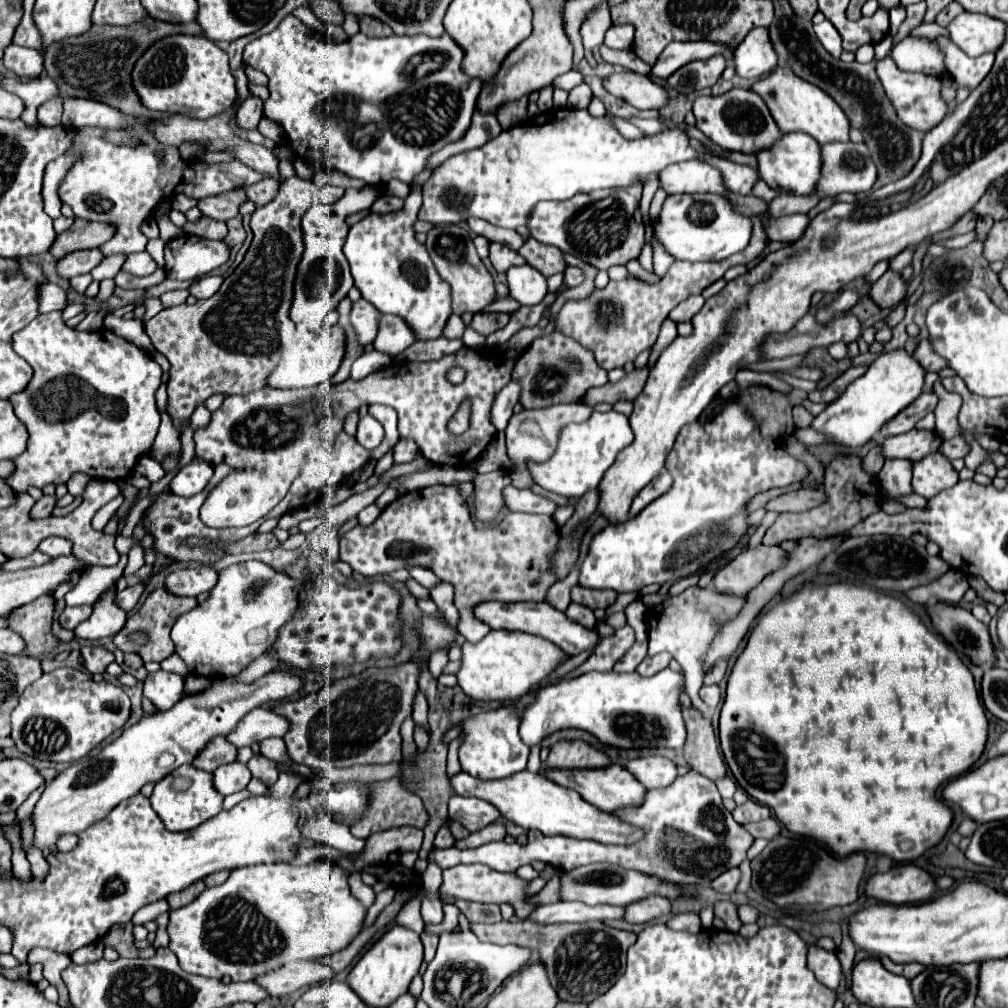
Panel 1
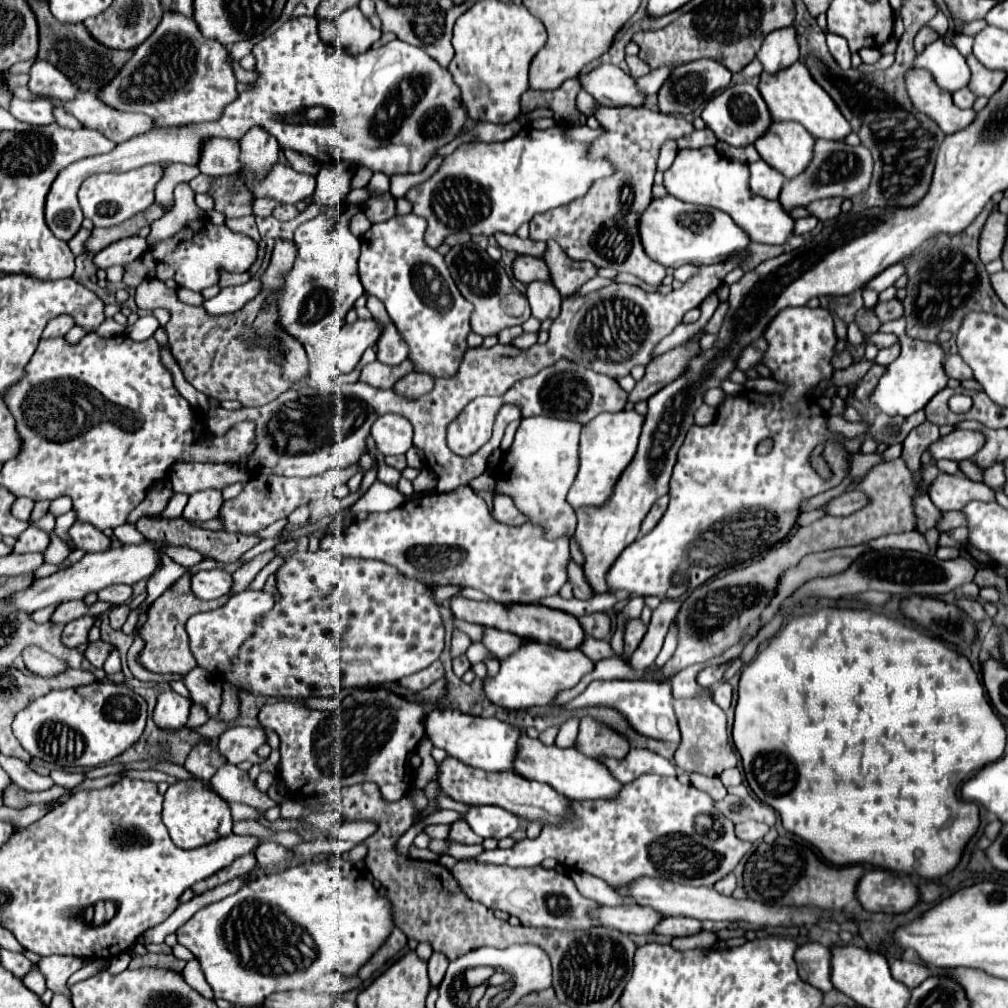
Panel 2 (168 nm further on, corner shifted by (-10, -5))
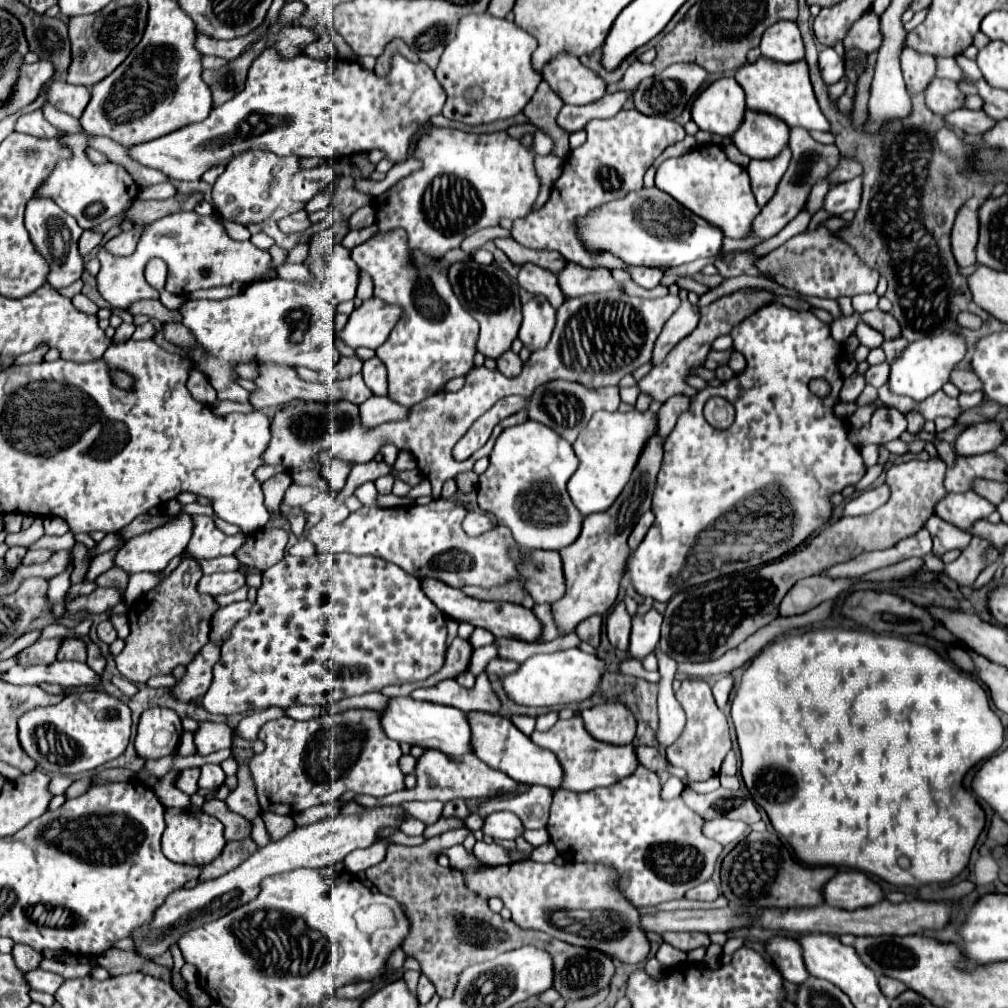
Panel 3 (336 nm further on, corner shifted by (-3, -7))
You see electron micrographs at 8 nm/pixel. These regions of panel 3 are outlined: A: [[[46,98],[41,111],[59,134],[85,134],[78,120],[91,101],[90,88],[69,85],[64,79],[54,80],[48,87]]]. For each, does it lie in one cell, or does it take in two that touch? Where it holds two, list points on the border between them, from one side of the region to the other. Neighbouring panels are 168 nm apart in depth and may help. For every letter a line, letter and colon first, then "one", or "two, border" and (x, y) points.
A: two, border (47, 102), (63, 110), (78, 119)

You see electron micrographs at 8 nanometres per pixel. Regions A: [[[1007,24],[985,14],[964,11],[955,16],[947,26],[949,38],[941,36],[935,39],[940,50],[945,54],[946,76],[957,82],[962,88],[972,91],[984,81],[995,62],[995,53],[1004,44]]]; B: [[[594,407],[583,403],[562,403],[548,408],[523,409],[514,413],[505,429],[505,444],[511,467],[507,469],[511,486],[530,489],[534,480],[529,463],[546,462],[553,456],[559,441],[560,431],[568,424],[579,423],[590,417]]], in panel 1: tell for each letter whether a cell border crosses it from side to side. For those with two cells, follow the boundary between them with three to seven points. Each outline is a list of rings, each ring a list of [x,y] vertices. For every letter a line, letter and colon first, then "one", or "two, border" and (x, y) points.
A: two, border (948, 39), (951, 39), (971, 57), (977, 57), (986, 52), (994, 53)
B: one

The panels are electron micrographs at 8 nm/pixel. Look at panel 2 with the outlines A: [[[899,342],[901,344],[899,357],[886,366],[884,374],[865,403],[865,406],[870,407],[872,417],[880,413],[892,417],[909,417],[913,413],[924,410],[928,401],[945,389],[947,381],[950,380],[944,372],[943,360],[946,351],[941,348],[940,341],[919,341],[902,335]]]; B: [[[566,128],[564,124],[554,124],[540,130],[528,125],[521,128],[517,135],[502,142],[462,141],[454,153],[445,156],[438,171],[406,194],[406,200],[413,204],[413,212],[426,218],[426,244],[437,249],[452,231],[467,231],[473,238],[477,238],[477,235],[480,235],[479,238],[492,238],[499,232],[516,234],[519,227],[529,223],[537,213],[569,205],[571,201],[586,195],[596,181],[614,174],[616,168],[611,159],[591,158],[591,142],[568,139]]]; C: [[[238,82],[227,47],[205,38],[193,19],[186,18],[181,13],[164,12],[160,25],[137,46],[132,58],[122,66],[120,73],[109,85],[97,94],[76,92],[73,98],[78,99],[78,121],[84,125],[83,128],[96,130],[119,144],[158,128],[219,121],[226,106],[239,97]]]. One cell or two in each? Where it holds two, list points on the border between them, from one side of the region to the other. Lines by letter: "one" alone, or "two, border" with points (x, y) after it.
A: one
B: one
C: two, border (96, 94), (107, 104), (122, 111), (146, 114), (159, 127)

